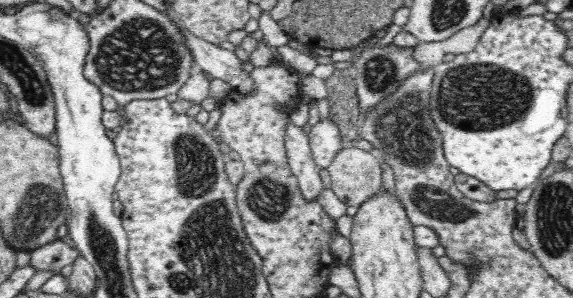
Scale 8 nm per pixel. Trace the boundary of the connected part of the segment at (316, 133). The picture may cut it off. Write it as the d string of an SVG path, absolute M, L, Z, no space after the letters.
M328 118L312 127L309 134L312 158L320 169L328 168L334 157L345 147L340 142L339 128Z

